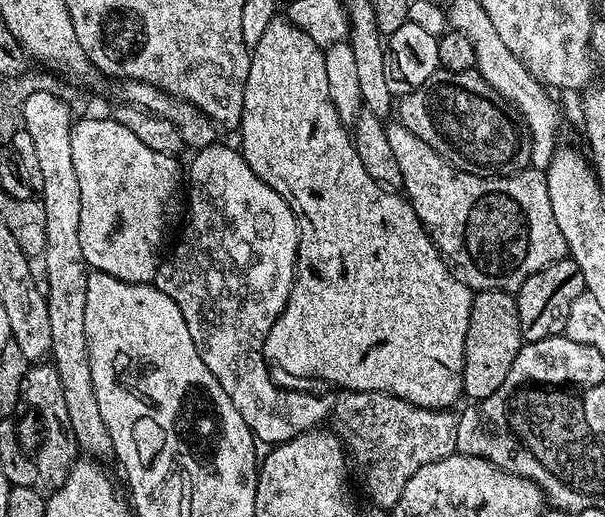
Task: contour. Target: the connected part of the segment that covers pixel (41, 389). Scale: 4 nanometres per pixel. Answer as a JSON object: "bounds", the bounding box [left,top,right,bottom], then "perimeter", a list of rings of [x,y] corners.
{"bounds":[21,360,80,488],"perimeter":[[[46,360],[31,364],[24,376],[21,401],[25,405],[27,402],[42,417],[42,443],[38,446],[38,454],[33,455],[38,469],[38,481],[43,487],[57,488],[66,479],[66,474],[79,457],[80,451],[78,443],[74,440],[72,424],[68,420],[64,384],[60,384],[60,376],[53,364]]]}

